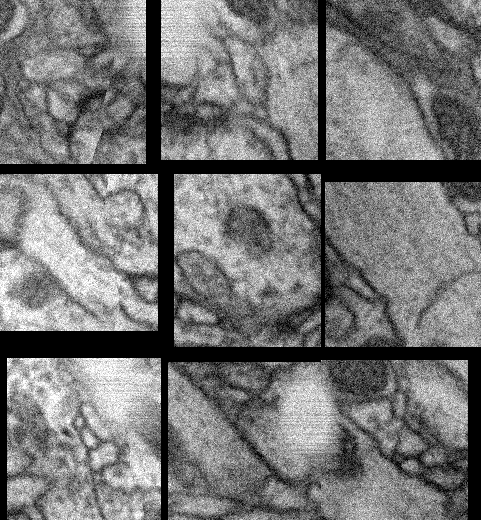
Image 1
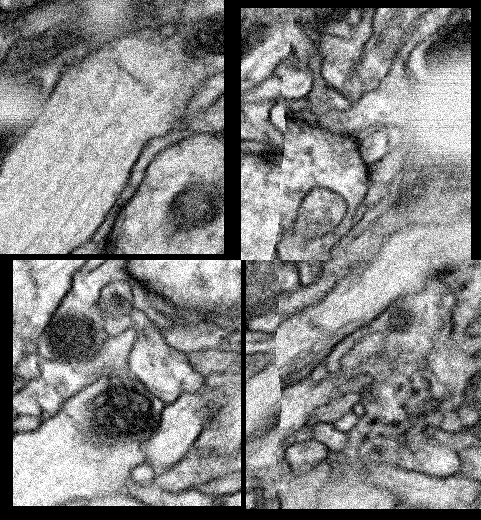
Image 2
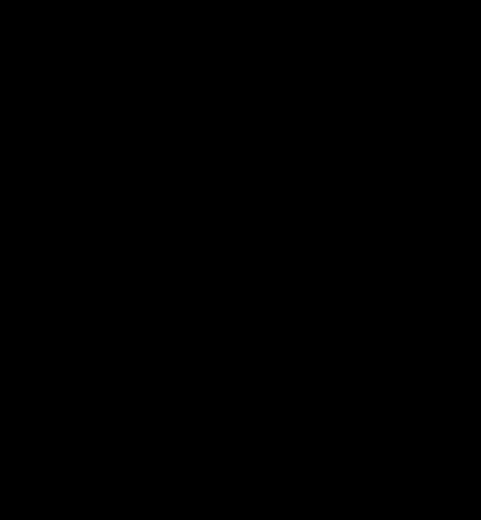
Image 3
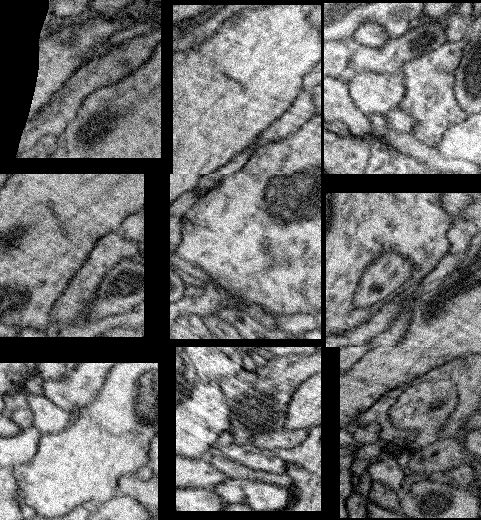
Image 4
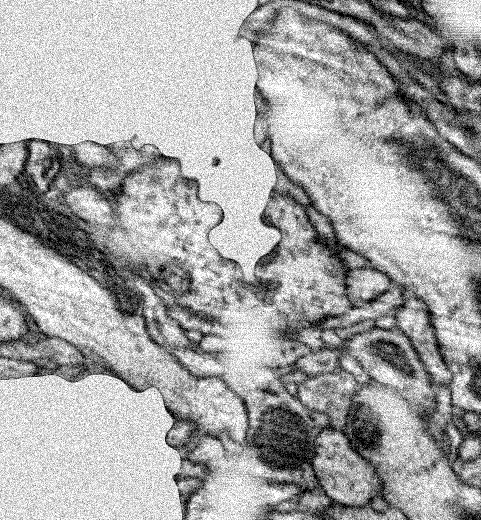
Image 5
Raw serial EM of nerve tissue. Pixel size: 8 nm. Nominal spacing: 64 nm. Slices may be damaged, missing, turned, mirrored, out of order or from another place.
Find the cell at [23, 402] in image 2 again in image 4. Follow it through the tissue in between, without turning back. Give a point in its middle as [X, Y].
[47, 417]

